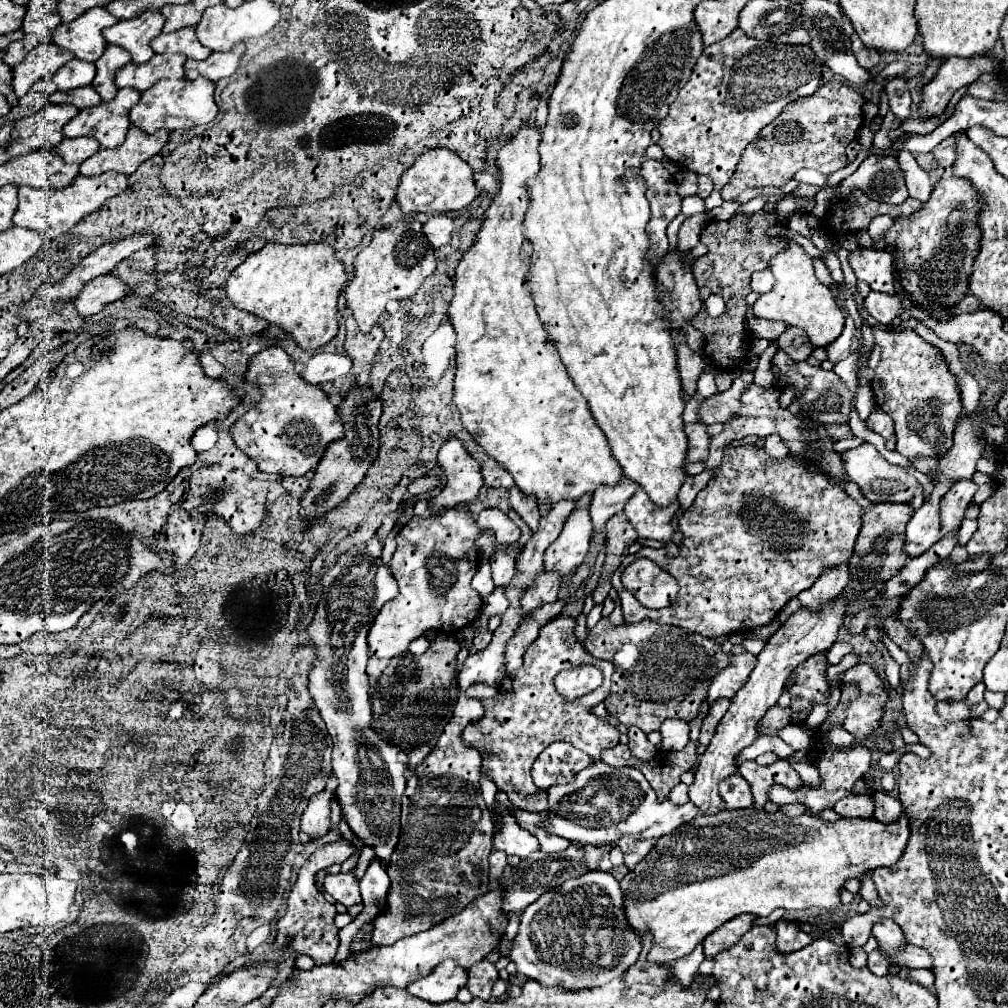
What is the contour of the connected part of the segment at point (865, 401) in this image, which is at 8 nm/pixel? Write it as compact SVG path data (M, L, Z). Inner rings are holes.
M859 380L857 383L858 387L855 407L857 415L859 415L859 419L861 419L861 421L865 421L865 419L867 419L867 415L871 413L873 405L875 405L875 401L873 401L873 391L872 389L869 389L867 385L860 384Z

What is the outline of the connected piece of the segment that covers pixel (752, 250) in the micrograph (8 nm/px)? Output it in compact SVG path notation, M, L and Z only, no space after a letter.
M759 211L755 215L735 215L729 221L709 221L707 227L701 231L701 243L709 247L709 251L699 257L693 265L695 281L699 287L701 297L709 295L721 295L725 301L725 313L717 319L709 317L705 309L701 309L695 319L691 319L691 325L699 329L705 337L705 355L713 365L717 365L723 371L731 371L741 367L743 359L747 357L747 351L751 347L751 339L745 329L745 313L747 313L747 295L751 293L751 275L755 271L763 271L769 267L769 259L783 251L787 247L785 237L769 239L767 227L777 223L777 215Z

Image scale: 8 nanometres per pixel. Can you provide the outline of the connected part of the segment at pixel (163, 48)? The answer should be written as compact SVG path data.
M185 27L175 33L161 33L151 41L151 47L155 53L183 53L189 59L207 59L211 51L199 43L195 29Z

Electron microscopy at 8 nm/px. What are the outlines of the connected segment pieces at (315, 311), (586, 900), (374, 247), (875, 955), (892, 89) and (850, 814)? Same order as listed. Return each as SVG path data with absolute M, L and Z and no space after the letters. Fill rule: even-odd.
M267 243L261 251L251 253L225 281L225 291L229 301L243 311L255 313L271 325L277 325L285 335L289 335L303 351L323 347L337 335L337 297L347 281L347 273L341 261L335 259L333 247L325 243L307 245L279 245Z
M595 869L575 879L567 879L567 883L555 887L555 891L543 893L537 901L523 909L521 927L513 939L507 959L517 963L517 971L543 983L545 987L567 987L575 991L583 987L599 987L601 983L609 983L615 977L623 977L625 971L637 961L639 953L641 939L627 923L619 881L611 873Z
M415 219L397 221L373 233L371 243L355 257L355 277L345 287L347 307L351 309L357 325L363 333L369 333L385 313L385 303L391 299L407 299L415 295L421 283L435 271L437 261L433 247L421 231L421 223Z
M873 951L873 953L869 953L869 957L867 957L867 969L869 969L871 973L883 977L883 975L889 973L889 961L887 961L879 951Z
M889 79L883 89L887 93L891 113L899 121L907 121L911 117L911 95L909 95L905 79Z
M849 795L833 805L833 811L841 817L847 817L847 819L853 819L853 817L869 819L873 815L873 809L875 809L875 805L873 805L871 795L863 795L863 797Z

